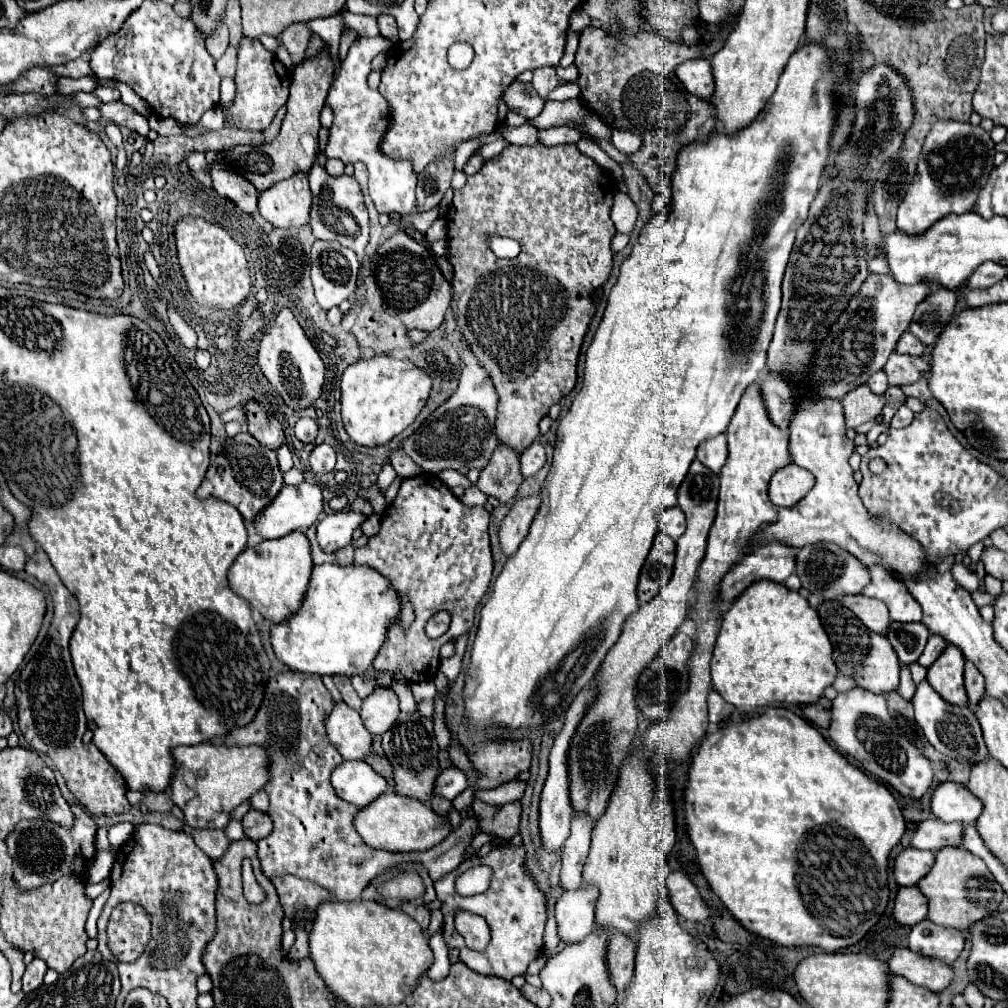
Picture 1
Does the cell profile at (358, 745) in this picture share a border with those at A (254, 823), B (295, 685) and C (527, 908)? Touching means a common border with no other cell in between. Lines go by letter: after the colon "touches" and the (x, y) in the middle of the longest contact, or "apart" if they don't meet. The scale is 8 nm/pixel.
A: apart
B: touches (329, 738)
C: apart

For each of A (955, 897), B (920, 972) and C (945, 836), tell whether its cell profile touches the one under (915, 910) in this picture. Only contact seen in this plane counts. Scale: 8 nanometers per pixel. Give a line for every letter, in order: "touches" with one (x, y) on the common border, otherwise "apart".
A: touches (926, 900)
B: apart
C: apart

